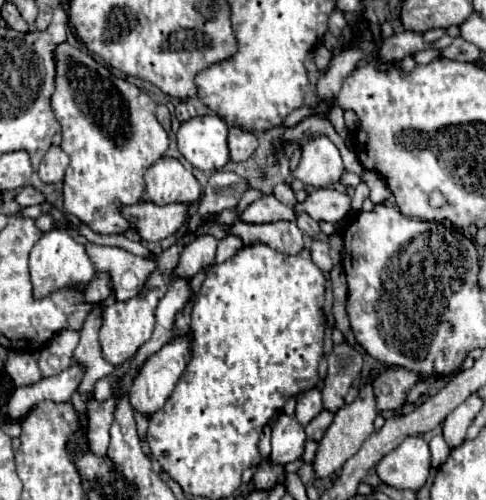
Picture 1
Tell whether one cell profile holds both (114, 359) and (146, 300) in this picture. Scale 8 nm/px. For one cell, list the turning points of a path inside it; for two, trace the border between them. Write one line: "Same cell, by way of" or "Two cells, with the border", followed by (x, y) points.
Same cell, by way of (128, 329)

